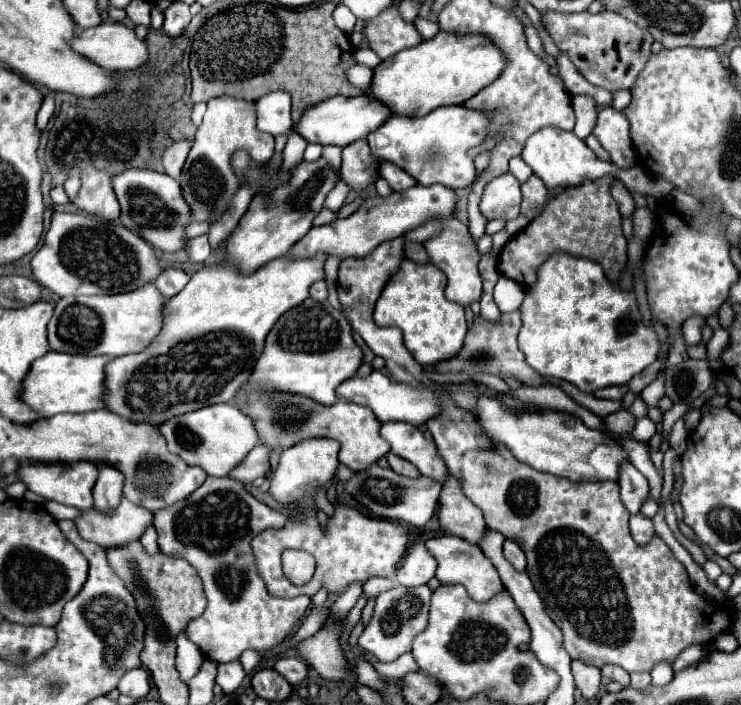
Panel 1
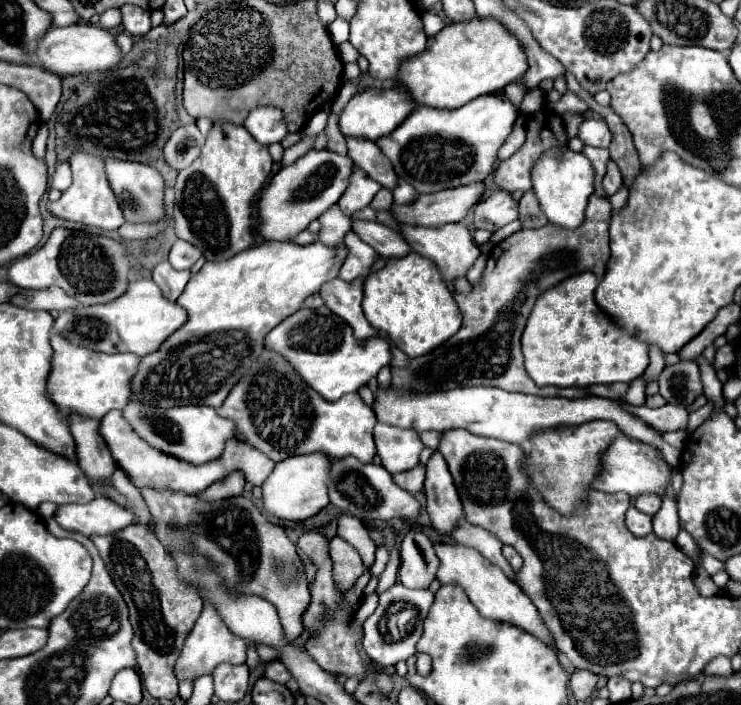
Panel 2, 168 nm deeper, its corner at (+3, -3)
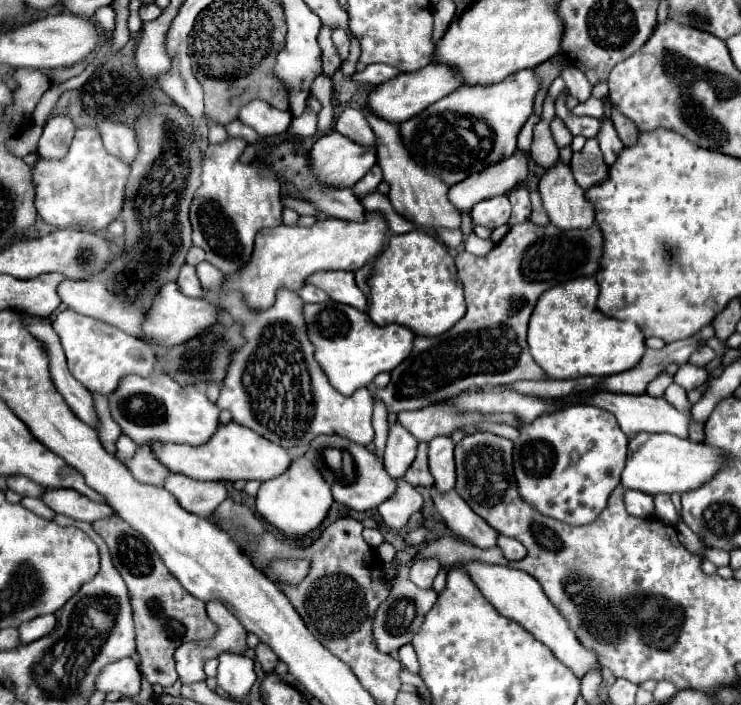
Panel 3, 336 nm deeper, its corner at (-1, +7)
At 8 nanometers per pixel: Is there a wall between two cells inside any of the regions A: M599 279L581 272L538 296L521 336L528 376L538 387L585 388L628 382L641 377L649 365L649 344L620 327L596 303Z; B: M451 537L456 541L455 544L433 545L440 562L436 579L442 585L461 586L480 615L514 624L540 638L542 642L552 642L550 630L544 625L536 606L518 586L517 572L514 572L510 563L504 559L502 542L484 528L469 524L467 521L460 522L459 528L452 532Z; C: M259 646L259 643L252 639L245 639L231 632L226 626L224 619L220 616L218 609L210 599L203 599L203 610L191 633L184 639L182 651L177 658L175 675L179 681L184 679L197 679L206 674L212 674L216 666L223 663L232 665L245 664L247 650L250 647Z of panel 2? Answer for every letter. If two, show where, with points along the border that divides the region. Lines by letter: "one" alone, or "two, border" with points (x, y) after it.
A: one
B: two, border (456, 543), (472, 547), (516, 583)
C: one

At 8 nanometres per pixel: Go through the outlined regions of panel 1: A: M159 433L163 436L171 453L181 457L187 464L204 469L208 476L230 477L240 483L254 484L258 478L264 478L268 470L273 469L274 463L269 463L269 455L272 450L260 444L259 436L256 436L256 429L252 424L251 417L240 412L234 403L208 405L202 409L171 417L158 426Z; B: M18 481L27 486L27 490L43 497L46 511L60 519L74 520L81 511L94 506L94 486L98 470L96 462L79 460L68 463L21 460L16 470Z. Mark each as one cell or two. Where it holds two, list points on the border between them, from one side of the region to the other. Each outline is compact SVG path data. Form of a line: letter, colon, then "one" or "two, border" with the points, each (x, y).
A: two, border (259, 444), (242, 459), (228, 475)
B: two, border (46, 500), (56, 500), (62, 504), (74, 506), (79, 512)

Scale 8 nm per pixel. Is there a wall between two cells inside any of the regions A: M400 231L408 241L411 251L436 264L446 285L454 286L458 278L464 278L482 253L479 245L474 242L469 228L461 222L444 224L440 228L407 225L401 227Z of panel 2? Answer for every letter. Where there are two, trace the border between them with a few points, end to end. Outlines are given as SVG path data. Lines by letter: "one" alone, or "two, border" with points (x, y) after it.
A: one

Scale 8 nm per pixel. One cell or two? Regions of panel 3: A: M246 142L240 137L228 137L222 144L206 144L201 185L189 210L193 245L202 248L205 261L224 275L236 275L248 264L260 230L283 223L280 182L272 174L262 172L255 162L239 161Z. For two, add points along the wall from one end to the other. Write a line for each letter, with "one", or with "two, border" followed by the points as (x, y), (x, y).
A: one

